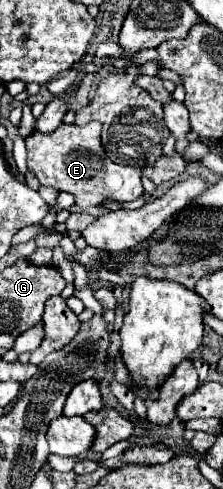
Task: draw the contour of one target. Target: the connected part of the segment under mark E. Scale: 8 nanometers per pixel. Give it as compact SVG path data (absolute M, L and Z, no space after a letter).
M89 122L87 126L61 124L53 134L33 132L27 144L27 166L29 172L43 186L51 186L59 192L71 192L75 196L75 204L85 210L89 206L97 206L105 200L131 202L143 194L141 186L141 170L133 166L121 166L111 162L101 146L101 124Z

